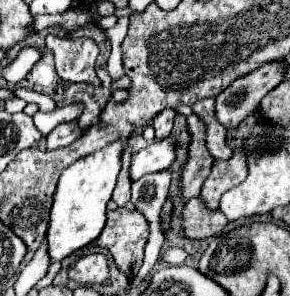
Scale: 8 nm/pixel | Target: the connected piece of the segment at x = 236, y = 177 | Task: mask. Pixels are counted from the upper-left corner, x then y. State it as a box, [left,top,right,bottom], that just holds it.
[199,148,247,210]

